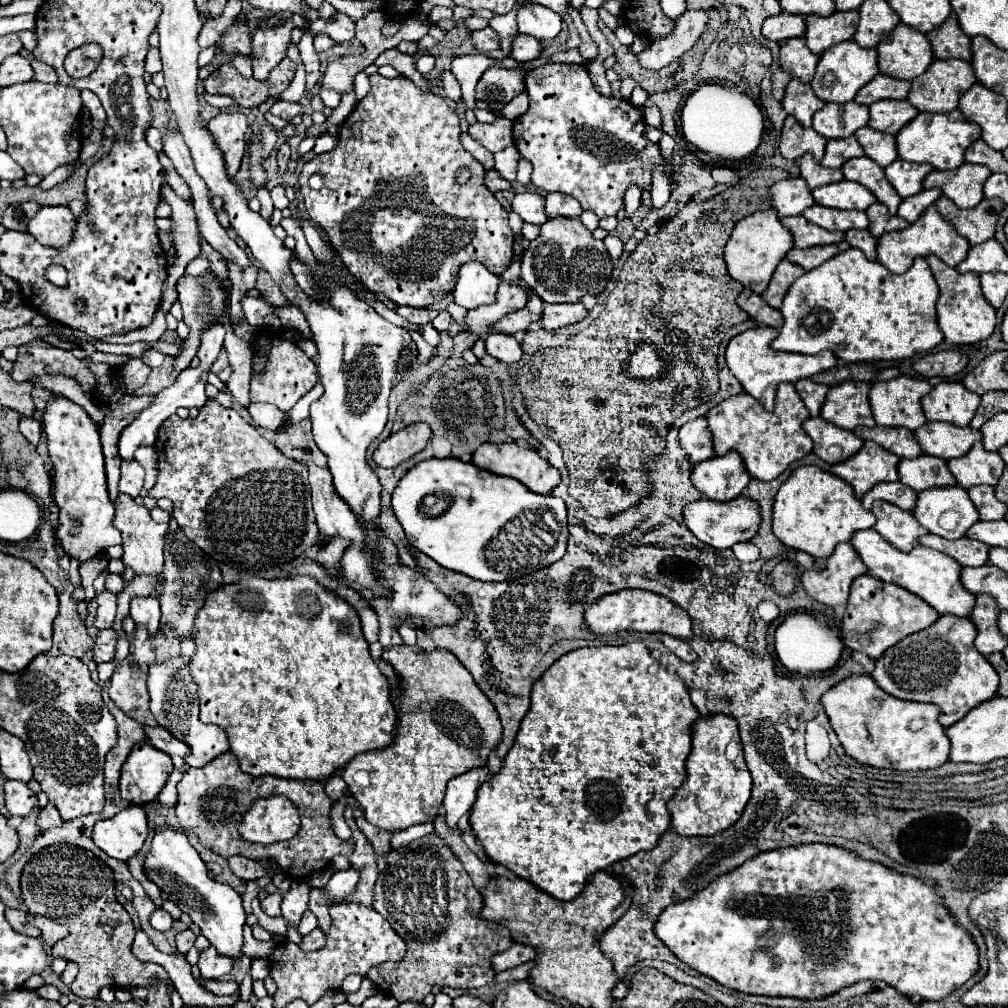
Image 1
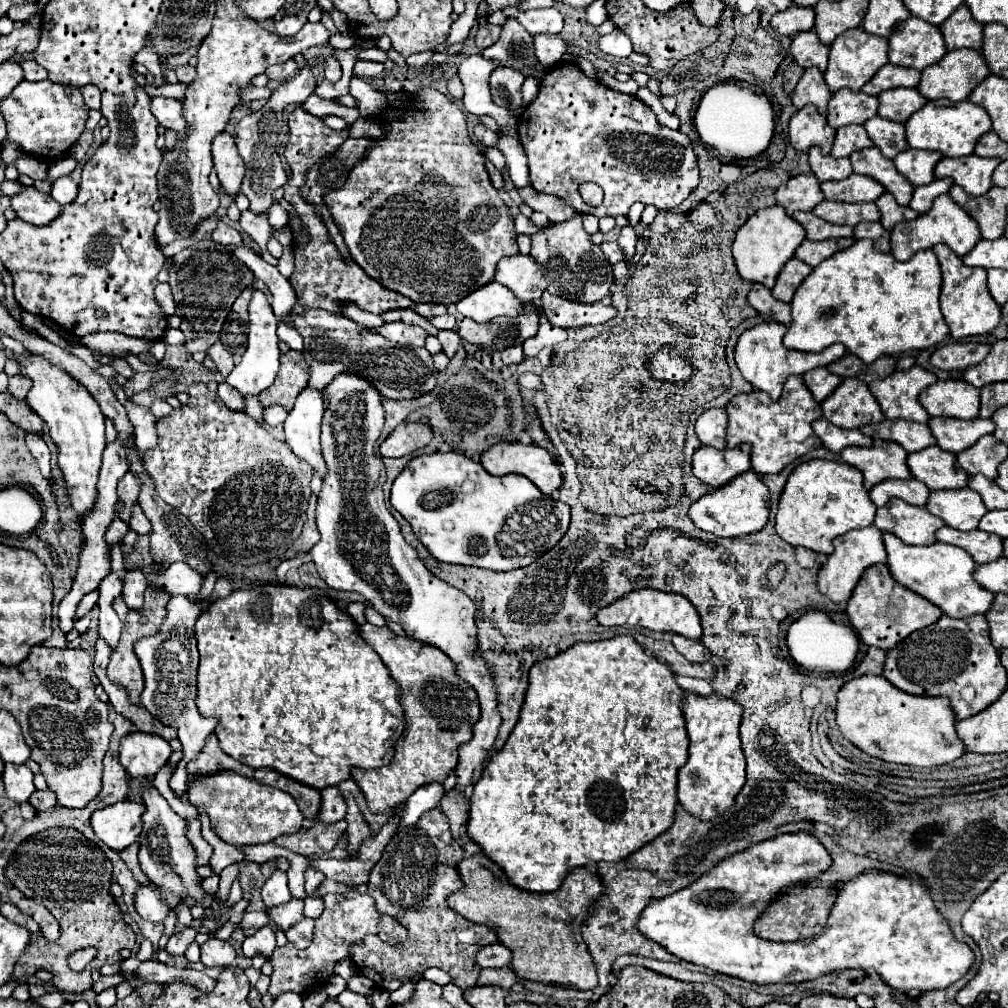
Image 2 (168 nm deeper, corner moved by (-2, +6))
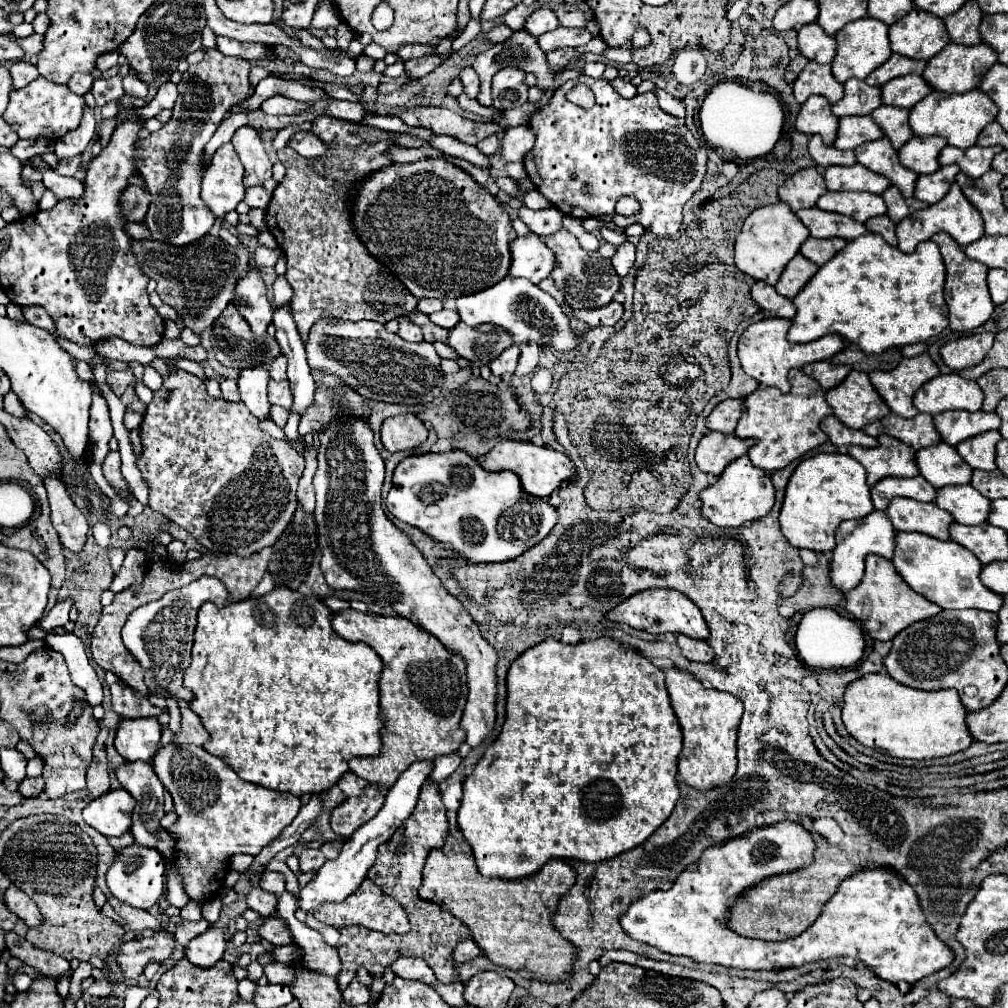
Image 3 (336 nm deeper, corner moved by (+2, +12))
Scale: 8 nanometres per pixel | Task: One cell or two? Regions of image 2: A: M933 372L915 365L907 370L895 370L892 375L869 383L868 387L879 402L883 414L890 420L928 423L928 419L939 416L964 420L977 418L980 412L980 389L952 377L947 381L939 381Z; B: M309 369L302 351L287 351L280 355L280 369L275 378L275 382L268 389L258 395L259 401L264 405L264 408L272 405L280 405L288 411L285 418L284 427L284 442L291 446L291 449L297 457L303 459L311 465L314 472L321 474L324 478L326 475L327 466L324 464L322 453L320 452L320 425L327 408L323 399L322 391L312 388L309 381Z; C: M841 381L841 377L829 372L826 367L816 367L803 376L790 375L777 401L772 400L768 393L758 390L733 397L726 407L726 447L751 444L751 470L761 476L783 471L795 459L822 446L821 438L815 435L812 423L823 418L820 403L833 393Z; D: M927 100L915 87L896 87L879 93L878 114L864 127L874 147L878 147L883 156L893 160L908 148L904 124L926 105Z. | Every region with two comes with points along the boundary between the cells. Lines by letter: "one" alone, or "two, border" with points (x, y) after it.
A: two, border (938, 380), (929, 384), (917, 397), (920, 405), (930, 417)
B: two, border (307, 383), (295, 397), (293, 406), (288, 412)
C: two, border (802, 376), (804, 384), (819, 403)
D: two, border (878, 115), (891, 119), (903, 124)

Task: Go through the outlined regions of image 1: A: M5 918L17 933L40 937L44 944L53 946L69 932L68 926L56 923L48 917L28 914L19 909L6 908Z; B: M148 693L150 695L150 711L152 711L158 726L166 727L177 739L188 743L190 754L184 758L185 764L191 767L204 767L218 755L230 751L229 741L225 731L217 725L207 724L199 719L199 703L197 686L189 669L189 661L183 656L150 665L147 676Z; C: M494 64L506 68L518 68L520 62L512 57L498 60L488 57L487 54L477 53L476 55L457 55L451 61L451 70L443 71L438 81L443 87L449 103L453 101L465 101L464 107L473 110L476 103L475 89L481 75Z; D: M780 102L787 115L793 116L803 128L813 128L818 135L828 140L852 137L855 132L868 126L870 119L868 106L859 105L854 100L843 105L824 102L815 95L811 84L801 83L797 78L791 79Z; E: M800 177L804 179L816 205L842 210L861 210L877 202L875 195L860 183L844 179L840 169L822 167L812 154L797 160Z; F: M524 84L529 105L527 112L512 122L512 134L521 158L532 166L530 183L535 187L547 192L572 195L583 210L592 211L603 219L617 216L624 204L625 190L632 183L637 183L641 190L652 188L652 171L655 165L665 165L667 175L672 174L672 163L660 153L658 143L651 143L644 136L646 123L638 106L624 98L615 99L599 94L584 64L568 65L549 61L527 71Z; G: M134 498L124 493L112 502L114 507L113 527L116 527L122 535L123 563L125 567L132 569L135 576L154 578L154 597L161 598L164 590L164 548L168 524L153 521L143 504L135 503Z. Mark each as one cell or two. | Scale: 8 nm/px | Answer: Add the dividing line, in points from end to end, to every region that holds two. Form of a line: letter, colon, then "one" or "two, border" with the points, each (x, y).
A: two, border (28, 914), (27, 920), (40, 932), (40, 936)
B: one
C: two, border (449, 72), (458, 83), (461, 90), (461, 100)
D: two, border (824, 102), (811, 117), (812, 127)
E: two, border (843, 179), (817, 186), (811, 190)
F: one
G: one

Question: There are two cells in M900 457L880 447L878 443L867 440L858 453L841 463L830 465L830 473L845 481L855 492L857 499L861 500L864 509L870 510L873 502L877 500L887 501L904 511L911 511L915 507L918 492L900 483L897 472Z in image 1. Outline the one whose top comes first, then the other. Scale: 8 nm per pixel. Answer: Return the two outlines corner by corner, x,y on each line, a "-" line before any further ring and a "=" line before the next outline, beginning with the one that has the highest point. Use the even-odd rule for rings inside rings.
867,440
858,453
841,463
830,465
830,473
845,481
861,499
870,487
881,482
899,481
897,466
900,457
=
881,482
870,487
869,491
860,499
864,509
870,510
873,502
877,500
887,501
904,511
911,511
915,507
918,492
907,485
894,482

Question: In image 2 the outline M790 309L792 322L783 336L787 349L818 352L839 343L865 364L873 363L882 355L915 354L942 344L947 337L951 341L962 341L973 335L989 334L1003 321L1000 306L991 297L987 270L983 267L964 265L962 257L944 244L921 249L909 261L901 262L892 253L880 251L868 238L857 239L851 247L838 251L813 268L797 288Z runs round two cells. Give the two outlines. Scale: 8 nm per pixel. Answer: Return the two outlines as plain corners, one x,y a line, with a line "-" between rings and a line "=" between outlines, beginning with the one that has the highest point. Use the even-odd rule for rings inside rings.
857,239
851,247
838,251
813,268
799,285
790,303
792,322
783,336
783,345
794,351
818,352
839,343
865,364
873,363
882,355
915,354
937,346
950,334
940,308
941,287
942,271
932,248
921,249
909,261
901,262
892,253
876,248
872,239
=
937,244
932,250
938,257
942,271
940,308
949,327
951,341
991,333
1003,320
1000,306
991,297
988,288
987,270
964,265
962,257
956,255
947,245

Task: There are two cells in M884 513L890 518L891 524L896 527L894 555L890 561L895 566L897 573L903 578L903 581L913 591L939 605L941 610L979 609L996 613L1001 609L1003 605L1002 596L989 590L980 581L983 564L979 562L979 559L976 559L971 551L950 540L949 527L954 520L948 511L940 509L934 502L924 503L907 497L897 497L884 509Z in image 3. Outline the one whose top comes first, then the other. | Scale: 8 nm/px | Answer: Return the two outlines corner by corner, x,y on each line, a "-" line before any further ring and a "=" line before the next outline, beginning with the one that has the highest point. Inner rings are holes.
897,497
884,509
896,532
923,533
940,541
950,540
949,527
954,522
948,511
934,502
=
896,532
894,555
890,561
895,566
895,570
903,581
913,589
920,593
925,599
932,601
941,607
941,610
965,610
979,609
989,612
998,612
1003,605
1003,598
998,593
992,592
980,581
980,572
983,564
976,559
975,555
955,543
953,540
940,541
923,533
914,532

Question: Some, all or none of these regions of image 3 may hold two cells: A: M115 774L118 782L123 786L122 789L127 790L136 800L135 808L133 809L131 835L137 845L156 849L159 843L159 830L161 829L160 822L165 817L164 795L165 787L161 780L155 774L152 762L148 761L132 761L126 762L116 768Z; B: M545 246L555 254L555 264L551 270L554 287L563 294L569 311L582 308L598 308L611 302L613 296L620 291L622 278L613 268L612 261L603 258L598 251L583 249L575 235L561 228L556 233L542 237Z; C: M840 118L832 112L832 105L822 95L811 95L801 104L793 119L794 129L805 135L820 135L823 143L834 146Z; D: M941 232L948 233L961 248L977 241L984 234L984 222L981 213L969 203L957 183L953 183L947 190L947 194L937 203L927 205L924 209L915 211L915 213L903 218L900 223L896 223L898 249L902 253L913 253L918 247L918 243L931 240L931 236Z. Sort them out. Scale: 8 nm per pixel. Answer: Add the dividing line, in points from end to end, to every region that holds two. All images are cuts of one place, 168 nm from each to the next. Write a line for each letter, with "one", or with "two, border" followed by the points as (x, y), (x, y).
A: one
B: one
C: one
D: one

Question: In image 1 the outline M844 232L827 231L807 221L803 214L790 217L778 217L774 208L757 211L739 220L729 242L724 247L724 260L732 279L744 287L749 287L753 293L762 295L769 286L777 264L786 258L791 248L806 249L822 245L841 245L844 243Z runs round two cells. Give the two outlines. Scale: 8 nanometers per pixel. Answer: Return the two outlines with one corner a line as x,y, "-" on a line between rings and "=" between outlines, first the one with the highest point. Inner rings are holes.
770,208
743,217
735,224
724,247
724,260
732,279
749,287
753,293
762,295
769,286
777,264
786,258
791,248
794,248
794,242
790,231
781,223
777,211
=
803,214
780,218
781,223
790,231
794,248
806,249
822,245
841,245
844,243
844,232
827,231
807,221

